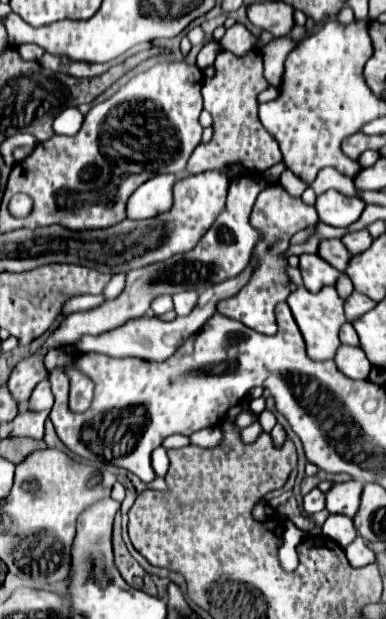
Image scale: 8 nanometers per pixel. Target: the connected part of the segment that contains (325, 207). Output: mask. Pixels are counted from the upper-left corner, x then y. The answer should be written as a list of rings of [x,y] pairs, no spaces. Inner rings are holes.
[[[328,190],[326,194],[318,196],[314,208],[320,216],[320,222],[346,228],[360,218],[362,210],[366,208],[366,202],[358,196],[344,196],[336,190]]]

